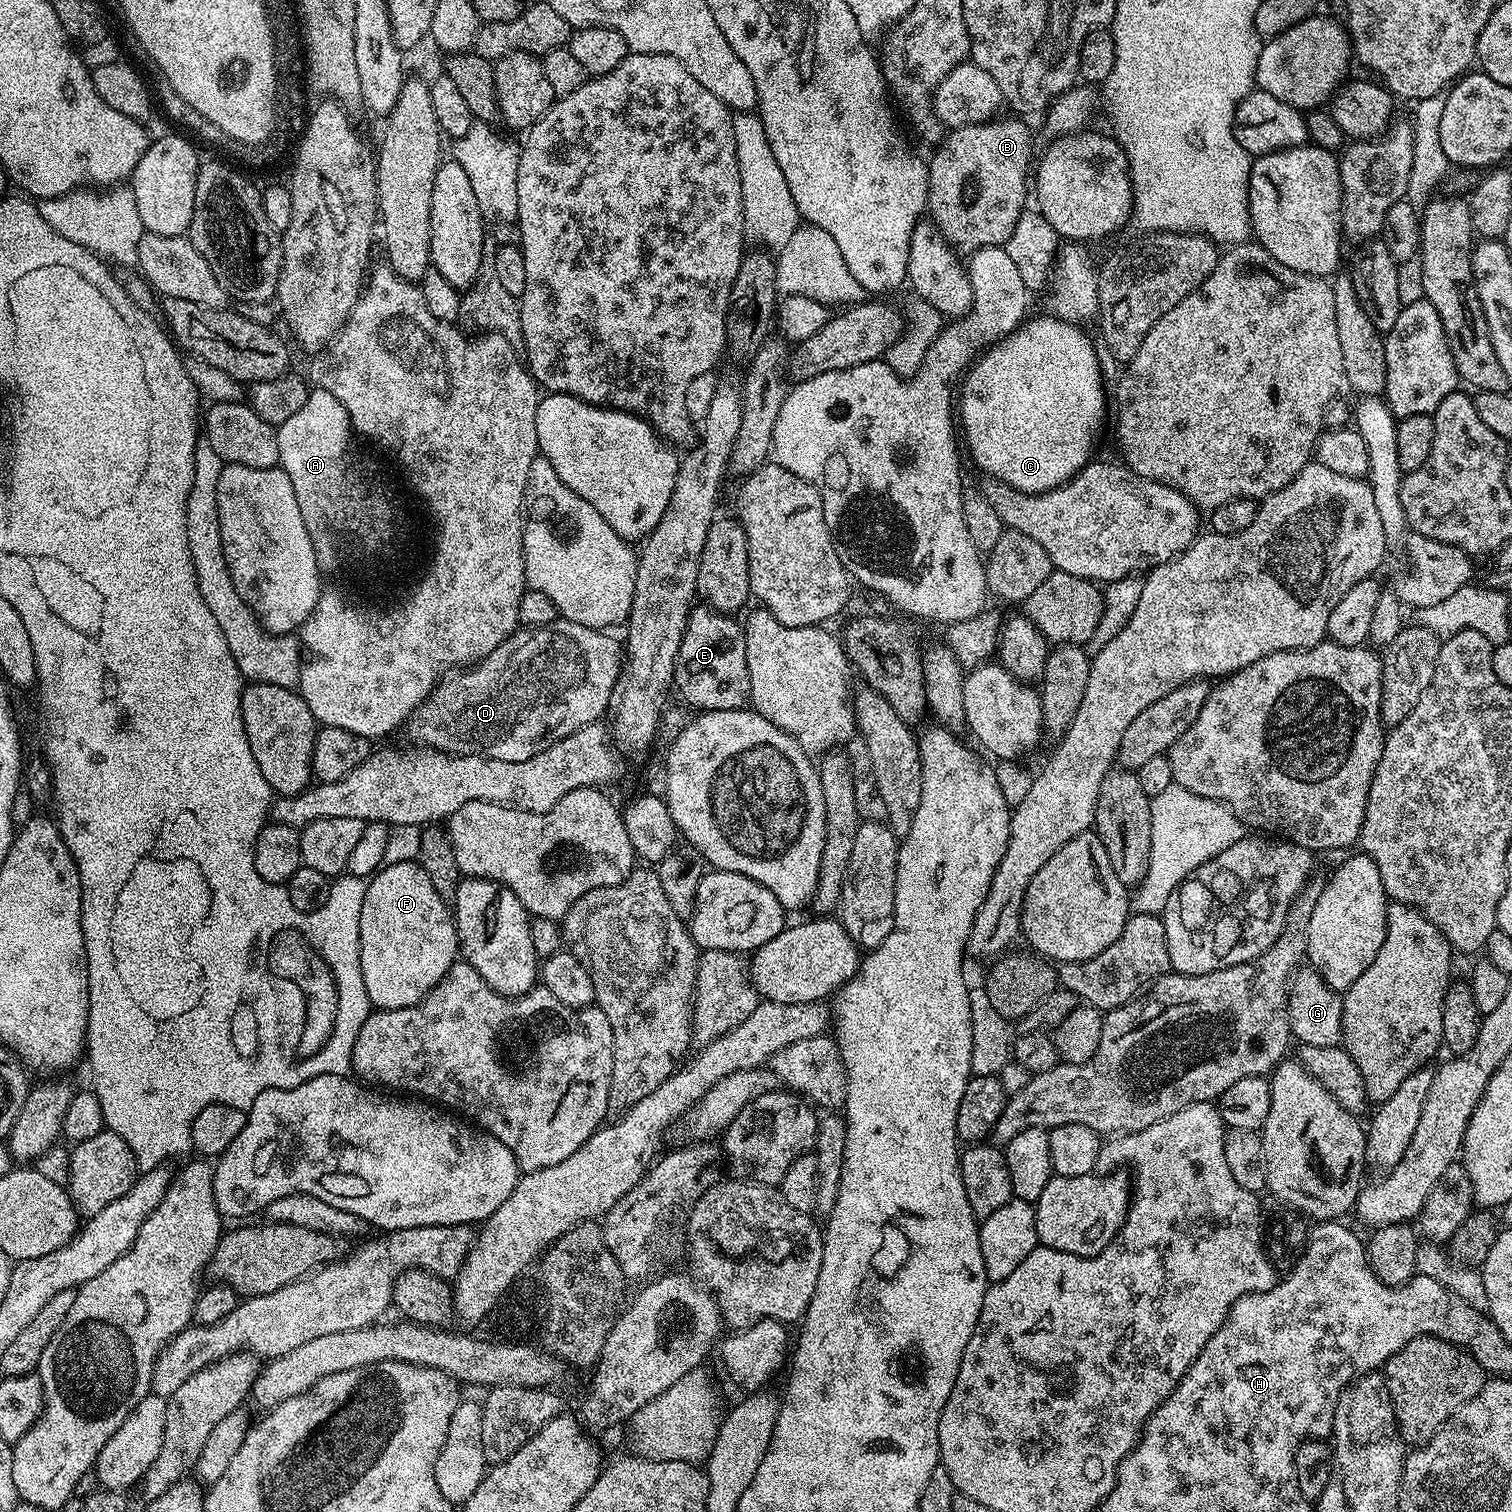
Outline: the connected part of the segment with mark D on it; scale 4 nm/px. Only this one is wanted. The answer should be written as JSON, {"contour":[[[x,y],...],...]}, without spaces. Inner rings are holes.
{"contour":[[[557,618],[554,623],[546,626],[538,626],[537,628],[523,627],[512,633],[510,638],[502,642],[497,649],[492,650],[486,658],[479,661],[475,665],[465,667],[464,669],[449,669],[443,676],[437,680],[436,691],[419,705],[412,712],[406,722],[408,734],[413,739],[413,743],[423,747],[434,748],[440,752],[450,753],[456,756],[482,756],[488,758],[497,758],[504,762],[524,762],[527,758],[534,758],[534,754],[538,754],[542,750],[546,750],[550,746],[554,746],[558,742],[562,742],[562,738],[566,738],[570,734],[574,734],[578,730],[582,730],[582,726],[590,726],[597,723],[608,711],[608,703],[610,702],[610,694],[614,690],[614,686],[620,677],[620,669],[624,667],[624,658],[626,652],[618,641],[612,637],[607,631],[591,628],[590,626],[582,626],[578,622],[570,622],[563,618]]]}

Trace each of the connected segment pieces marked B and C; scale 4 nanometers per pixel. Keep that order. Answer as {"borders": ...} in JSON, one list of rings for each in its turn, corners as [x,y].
{"borders":[[[[993,118],[983,124],[967,124],[951,129],[943,137],[939,145],[941,148],[933,154],[932,160],[930,156],[927,211],[931,223],[935,224],[944,241],[960,254],[971,254],[986,246],[1004,246],[1018,226],[1019,216],[1026,209],[1024,199],[1030,196],[1030,169],[1034,164],[1032,132],[1020,121],[1023,119],[1000,119]]],[[[1033,315],[1031,318],[1025,319],[1024,323],[1021,324],[1019,328],[1015,328],[1013,332],[1007,333],[1007,335],[997,340],[995,344],[991,345],[991,347],[989,347],[987,351],[985,351],[983,355],[981,355],[979,359],[977,359],[975,363],[973,363],[971,367],[967,369],[966,377],[962,386],[962,392],[964,388],[964,397],[962,397],[961,400],[959,397],[958,400],[958,420],[959,423],[962,425],[963,439],[964,436],[966,439],[968,439],[968,452],[970,455],[972,455],[973,462],[976,463],[977,466],[980,467],[986,475],[988,475],[988,478],[991,478],[993,481],[1002,484],[1008,484],[1014,490],[1018,490],[1019,492],[1031,492],[1033,494],[1037,492],[1049,492],[1050,490],[1054,490],[1055,488],[1061,488],[1062,485],[1064,485],[1068,480],[1072,479],[1073,476],[1077,476],[1078,473],[1080,473],[1081,470],[1083,470],[1083,468],[1086,467],[1087,464],[1089,464],[1089,462],[1093,459],[1092,451],[1094,451],[1096,448],[1096,439],[1099,438],[1100,431],[1102,431],[1104,428],[1104,407],[1106,407],[1108,404],[1107,398],[1104,397],[1104,372],[1102,369],[1100,369],[1101,353],[1098,351],[1098,348],[1098,353],[1096,353],[1096,348],[1094,345],[1092,345],[1091,338],[1083,332],[1084,328],[1081,327],[1079,323],[1068,323],[1064,320],[1060,320],[1059,318],[1053,315],[1045,315],[1046,316],[1036,317],[1034,317],[1035,315]]]]}

